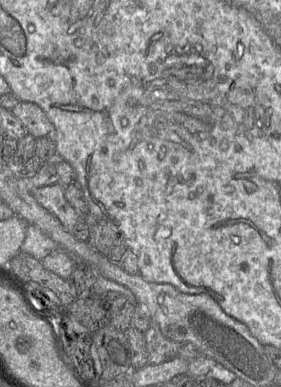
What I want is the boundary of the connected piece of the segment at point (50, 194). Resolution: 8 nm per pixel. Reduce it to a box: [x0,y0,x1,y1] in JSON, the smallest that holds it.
[32,183,81,230]

